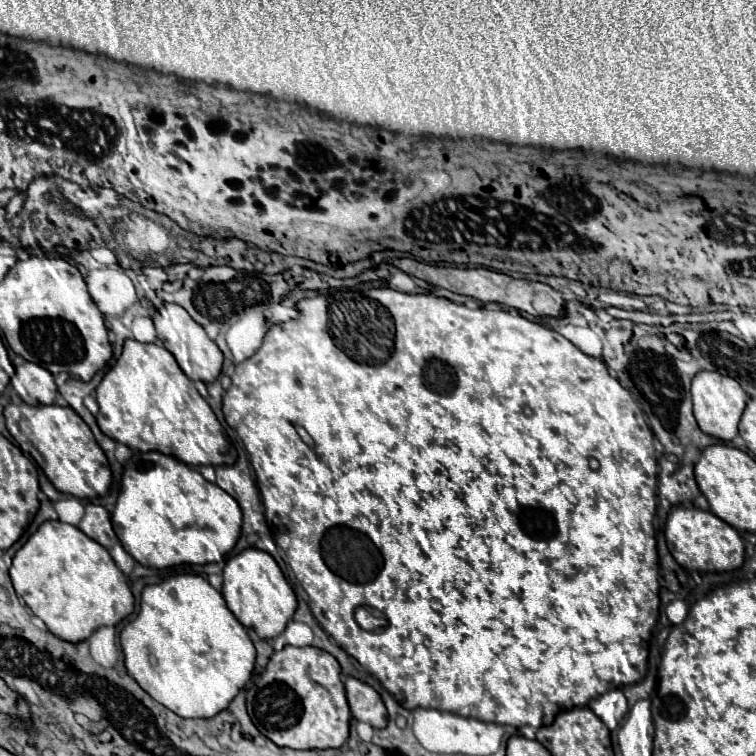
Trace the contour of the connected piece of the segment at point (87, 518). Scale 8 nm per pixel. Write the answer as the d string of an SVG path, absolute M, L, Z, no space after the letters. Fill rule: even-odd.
M87 504L85 506L85 516L83 516L79 528L89 538L93 538L95 542L99 542L105 548L111 548L113 544L117 544L117 536L113 532L109 512L99 504Z

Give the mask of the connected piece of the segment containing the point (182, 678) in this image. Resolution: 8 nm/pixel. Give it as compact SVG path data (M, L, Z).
M179 574L145 586L135 620L119 634L129 676L159 704L183 718L213 718L249 682L255 646L245 626L203 576Z

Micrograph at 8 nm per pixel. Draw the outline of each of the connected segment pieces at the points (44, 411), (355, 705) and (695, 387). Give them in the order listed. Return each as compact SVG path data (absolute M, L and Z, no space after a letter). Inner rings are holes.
M21 402L7 404L3 412L7 430L17 440L19 448L41 466L45 476L59 492L71 494L75 498L95 498L109 492L111 470L107 456L95 442L89 426L73 408L57 404L29 406Z
M347 676L343 682L345 682L347 702L353 718L357 718L359 722L367 722L373 728L385 728L387 710L379 692L373 690L369 684L351 676Z
M701 370L695 374L695 378L691 382L691 396L693 396L693 414L697 418L699 428L705 434L715 436L725 442L729 442L737 436L737 426L739 426L741 414L747 404L747 394L737 380L733 380L731 376L719 374L719 372Z

